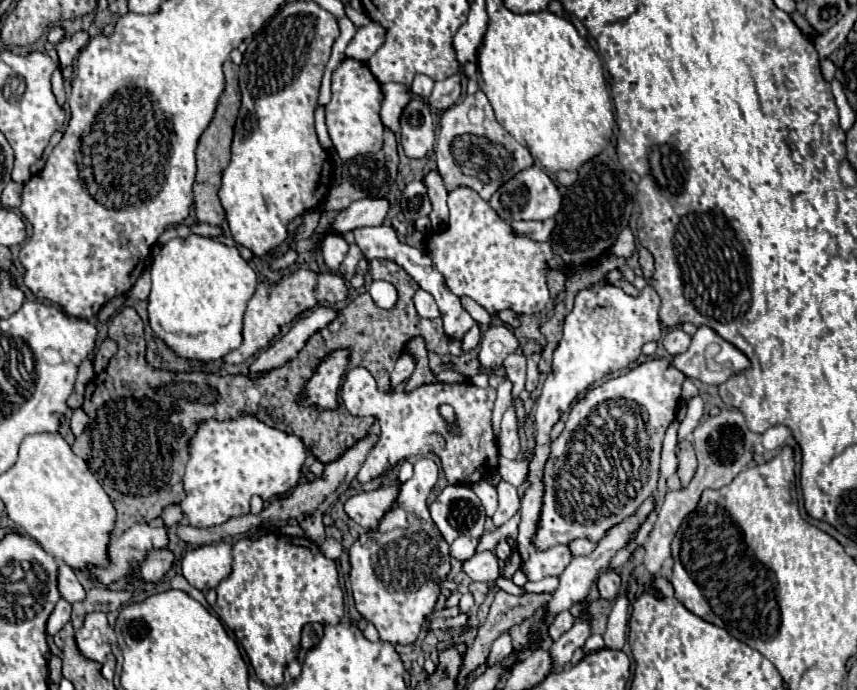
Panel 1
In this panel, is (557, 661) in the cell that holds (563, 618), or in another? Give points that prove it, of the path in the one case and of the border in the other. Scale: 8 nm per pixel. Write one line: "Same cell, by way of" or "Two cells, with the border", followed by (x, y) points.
Two cells, with the border (554, 641), (556, 641), (556, 639), (559, 639), (564, 633), (566, 633), (566, 631), (569, 631), (576, 624), (577, 617)

